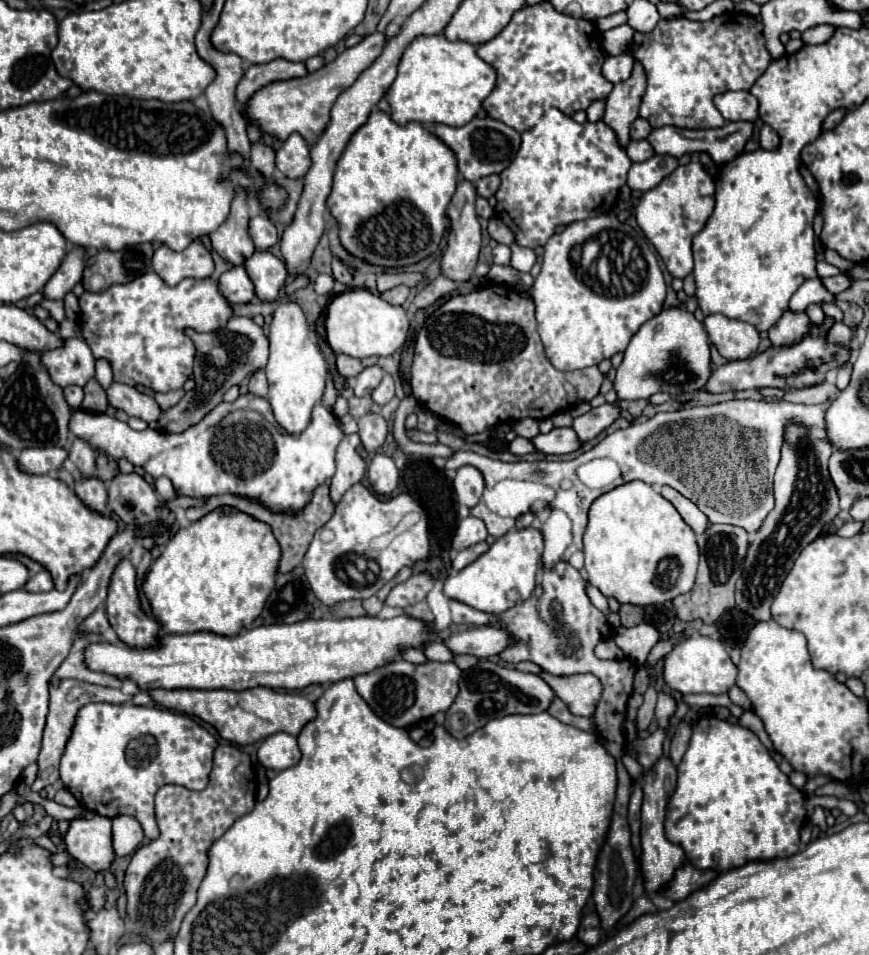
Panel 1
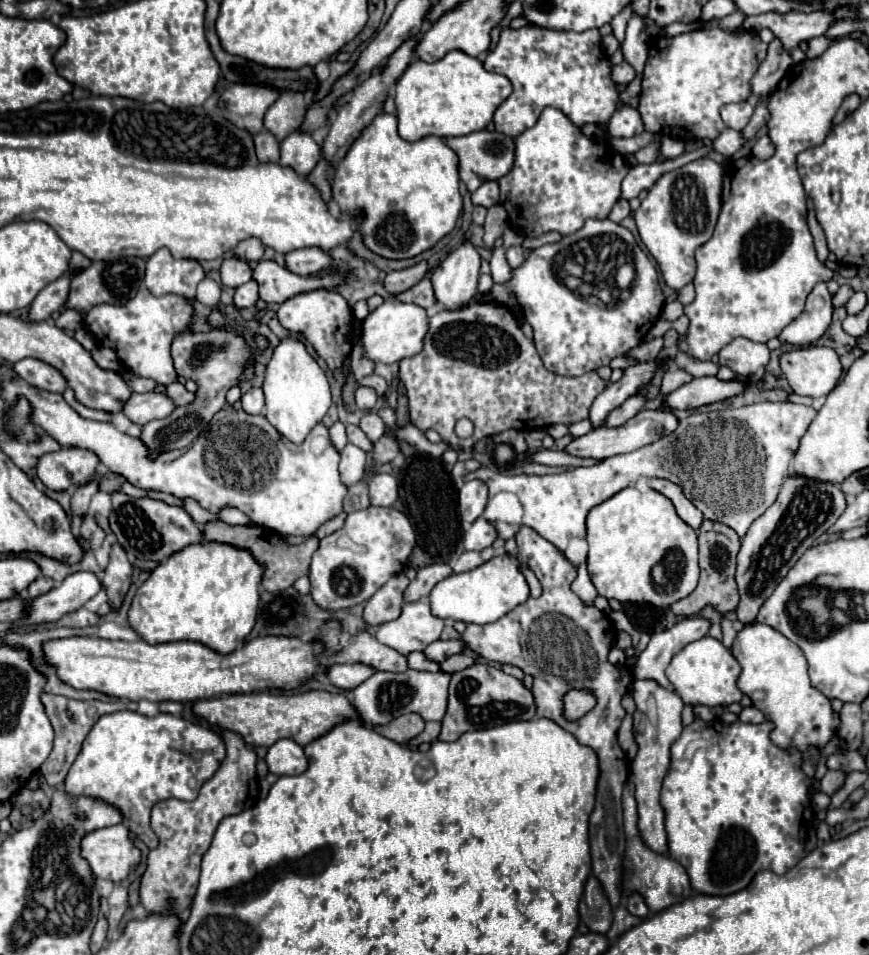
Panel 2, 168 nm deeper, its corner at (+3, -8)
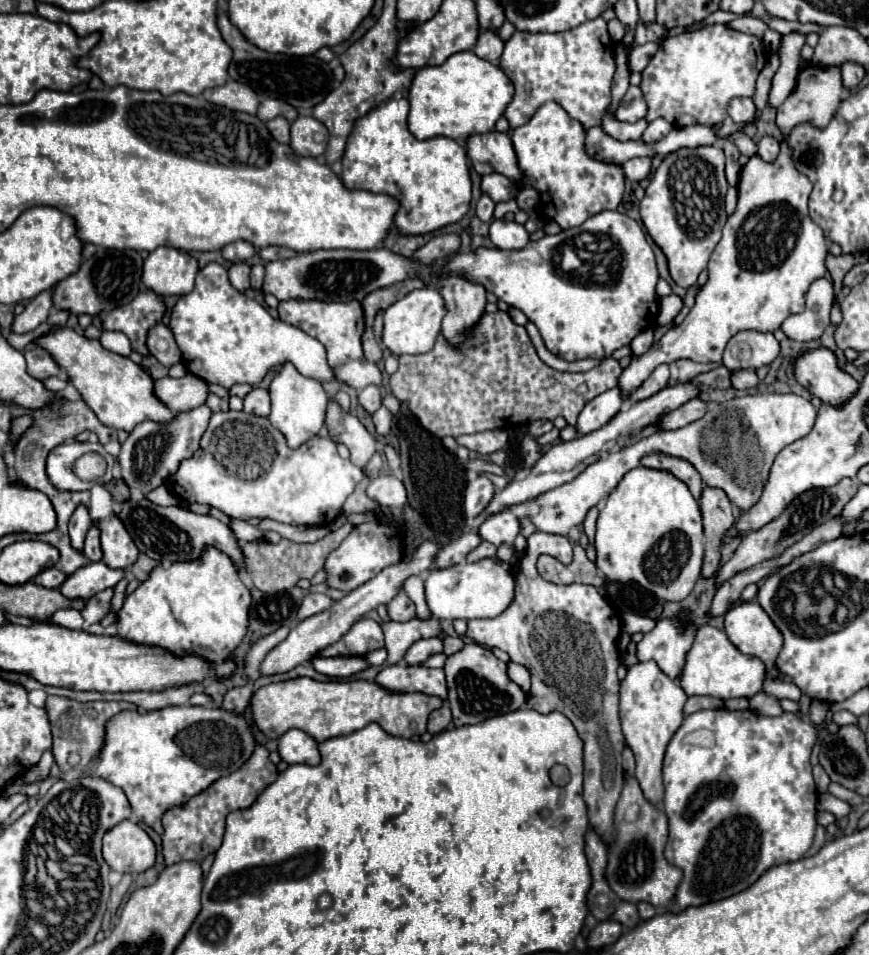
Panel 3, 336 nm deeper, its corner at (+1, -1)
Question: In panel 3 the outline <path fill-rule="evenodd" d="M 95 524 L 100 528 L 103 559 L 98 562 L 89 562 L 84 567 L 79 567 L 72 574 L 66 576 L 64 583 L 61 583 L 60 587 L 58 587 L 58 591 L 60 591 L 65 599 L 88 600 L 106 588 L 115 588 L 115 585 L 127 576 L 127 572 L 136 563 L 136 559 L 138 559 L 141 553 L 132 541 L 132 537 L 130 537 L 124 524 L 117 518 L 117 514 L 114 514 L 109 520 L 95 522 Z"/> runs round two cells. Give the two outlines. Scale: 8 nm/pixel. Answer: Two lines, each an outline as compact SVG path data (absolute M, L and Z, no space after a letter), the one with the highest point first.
M114 514L106 521L95 522L100 528L103 563L116 570L130 571L141 553L124 524Z
M103 561L89 562L67 575L58 591L65 599L88 600L106 588L115 588L126 576L127 571L112 569Z

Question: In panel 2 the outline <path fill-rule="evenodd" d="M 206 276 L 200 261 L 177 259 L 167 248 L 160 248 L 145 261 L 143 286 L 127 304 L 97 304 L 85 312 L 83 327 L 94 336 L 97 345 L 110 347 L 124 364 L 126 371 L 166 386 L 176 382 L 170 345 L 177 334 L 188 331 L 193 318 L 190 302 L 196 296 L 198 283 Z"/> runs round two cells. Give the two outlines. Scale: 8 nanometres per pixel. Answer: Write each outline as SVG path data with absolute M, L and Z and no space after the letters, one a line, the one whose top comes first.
M160 248L145 261L143 286L154 296L178 294L191 301L196 296L198 283L205 276L200 261L177 259L167 248Z
M142 286L127 304L112 306L97 304L85 312L83 327L94 336L97 345L110 347L124 364L126 371L144 379L152 379L166 386L176 382L178 373L174 368L170 345L177 334L188 331L193 318L192 303L178 294L154 296Z

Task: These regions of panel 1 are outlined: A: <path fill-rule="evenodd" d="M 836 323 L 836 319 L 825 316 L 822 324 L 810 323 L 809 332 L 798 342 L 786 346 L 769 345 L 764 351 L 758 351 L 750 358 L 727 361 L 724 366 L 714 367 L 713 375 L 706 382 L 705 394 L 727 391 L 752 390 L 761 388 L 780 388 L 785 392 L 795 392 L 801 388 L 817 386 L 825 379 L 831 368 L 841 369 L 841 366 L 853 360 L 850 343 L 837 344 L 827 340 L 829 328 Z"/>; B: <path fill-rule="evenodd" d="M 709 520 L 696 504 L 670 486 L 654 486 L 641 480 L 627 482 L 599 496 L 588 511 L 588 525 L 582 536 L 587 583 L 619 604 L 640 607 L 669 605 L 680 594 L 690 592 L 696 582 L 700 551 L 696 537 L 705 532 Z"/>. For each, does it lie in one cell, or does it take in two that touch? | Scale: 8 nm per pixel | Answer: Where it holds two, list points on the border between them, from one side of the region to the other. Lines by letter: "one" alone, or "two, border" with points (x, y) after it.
A: one
B: two, border (657, 487), (656, 490), (672, 505), (684, 523), (696, 536)

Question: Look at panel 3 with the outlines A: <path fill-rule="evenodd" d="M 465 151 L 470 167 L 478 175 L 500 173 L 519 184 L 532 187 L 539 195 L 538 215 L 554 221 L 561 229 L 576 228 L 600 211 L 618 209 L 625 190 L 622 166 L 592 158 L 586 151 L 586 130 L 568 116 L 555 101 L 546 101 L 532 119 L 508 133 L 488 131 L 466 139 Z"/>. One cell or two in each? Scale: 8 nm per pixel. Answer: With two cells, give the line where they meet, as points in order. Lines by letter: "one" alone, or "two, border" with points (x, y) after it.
A: two, border (510, 134), (511, 144), (521, 175), (518, 182)

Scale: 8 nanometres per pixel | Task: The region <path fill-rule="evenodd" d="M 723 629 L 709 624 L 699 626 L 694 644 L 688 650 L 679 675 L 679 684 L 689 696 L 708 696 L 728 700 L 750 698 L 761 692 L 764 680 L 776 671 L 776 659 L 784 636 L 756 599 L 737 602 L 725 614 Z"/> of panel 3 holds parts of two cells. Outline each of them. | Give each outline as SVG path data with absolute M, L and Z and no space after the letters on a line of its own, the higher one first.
M756 599L750 602L737 602L725 614L723 630L732 642L734 647L741 651L743 655L756 656L764 663L766 672L772 674L776 671L776 659L784 645L784 636L774 621L768 617L766 611L762 609Z
M704 624L696 632L678 682L689 696L708 696L723 700L743 697L750 700L753 695L761 692L764 680L768 677L764 663L756 656L743 655L738 651L726 636L725 630Z

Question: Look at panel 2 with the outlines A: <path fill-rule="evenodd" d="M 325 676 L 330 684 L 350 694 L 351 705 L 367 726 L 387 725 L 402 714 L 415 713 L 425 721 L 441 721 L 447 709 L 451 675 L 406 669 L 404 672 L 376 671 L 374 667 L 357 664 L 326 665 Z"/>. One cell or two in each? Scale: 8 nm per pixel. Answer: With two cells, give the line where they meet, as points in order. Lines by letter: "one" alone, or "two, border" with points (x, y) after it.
A: two, border (377, 671), (362, 681), (348, 692)

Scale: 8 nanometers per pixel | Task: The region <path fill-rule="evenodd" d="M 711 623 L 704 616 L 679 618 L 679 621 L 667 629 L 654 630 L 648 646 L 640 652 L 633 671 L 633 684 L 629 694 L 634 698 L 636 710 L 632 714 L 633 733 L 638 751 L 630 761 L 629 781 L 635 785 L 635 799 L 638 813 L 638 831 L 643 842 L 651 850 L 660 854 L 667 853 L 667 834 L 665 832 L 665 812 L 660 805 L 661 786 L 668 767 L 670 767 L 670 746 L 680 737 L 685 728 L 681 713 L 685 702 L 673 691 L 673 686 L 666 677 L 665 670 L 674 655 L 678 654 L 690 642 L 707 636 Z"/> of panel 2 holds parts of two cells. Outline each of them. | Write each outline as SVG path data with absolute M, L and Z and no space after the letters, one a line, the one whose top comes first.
M704 616L679 618L679 621L667 629L654 630L648 646L640 652L637 662L632 667L635 679L652 679L666 690L673 691L673 686L666 677L665 670L674 655L678 654L690 642L707 636L711 623Z
M633 679L629 694L634 698L636 710L632 714L633 733L638 751L630 761L629 781L635 785L638 813L638 831L643 842L651 850L667 853L665 812L660 805L661 786L670 767L670 746L680 737L685 728L681 713L685 702L675 691L666 690L652 679Z

